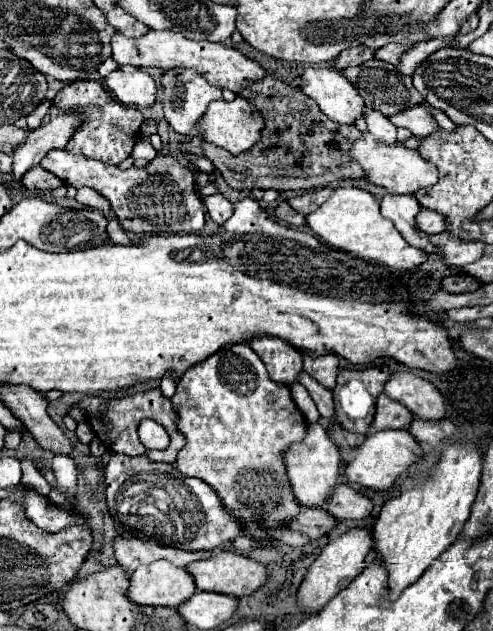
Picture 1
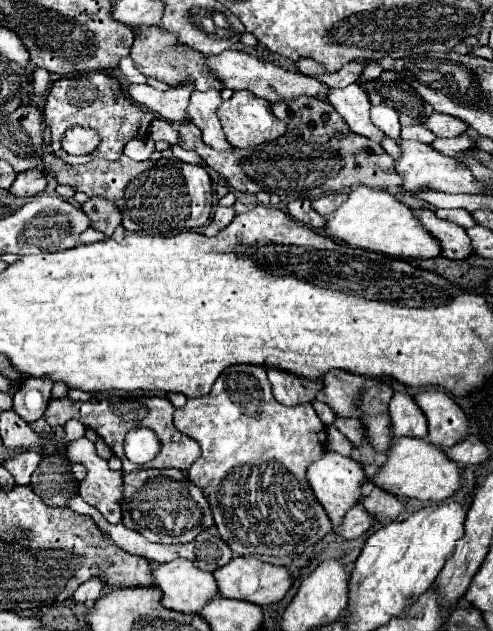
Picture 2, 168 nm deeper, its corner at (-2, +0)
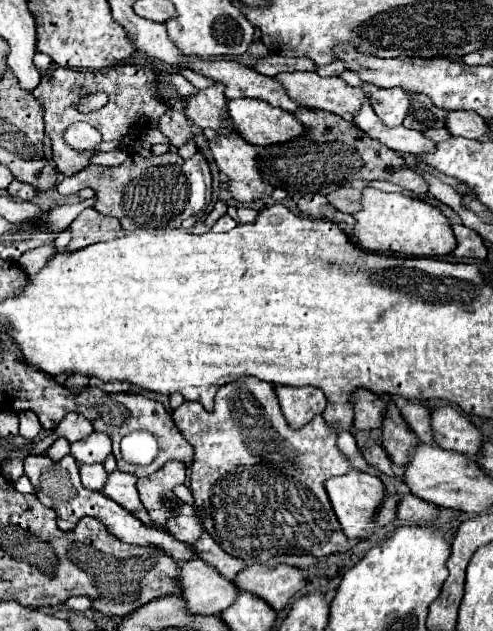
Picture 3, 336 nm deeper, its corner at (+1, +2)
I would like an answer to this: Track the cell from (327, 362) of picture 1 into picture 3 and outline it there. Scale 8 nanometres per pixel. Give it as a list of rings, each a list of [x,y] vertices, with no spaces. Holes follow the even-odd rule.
[[[358,388],[350,394],[350,404],[354,406],[354,426],[358,430],[378,430],[384,416],[384,398],[366,390]]]

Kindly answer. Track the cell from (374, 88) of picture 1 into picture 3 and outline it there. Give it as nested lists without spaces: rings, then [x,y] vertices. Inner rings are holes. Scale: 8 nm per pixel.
[[[412,94],[412,106],[408,110],[408,116],[404,118],[404,126],[412,130],[426,130],[426,128],[442,128],[446,110],[436,108],[428,96],[424,94]]]

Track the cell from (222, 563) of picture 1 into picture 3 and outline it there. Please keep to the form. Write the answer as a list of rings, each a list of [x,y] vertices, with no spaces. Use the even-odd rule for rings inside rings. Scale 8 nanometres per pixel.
[[[252,564],[240,570],[232,580],[240,592],[252,592],[262,598],[276,612],[286,606],[286,602],[306,584],[302,572],[288,564],[262,566]]]

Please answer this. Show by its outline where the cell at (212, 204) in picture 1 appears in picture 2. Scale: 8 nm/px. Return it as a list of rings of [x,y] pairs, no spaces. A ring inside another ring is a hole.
[[[217,206],[215,214],[213,214],[213,222],[217,224],[219,230],[223,230],[225,226],[229,226],[229,222],[235,218],[235,210],[233,208],[225,208],[225,206]]]

